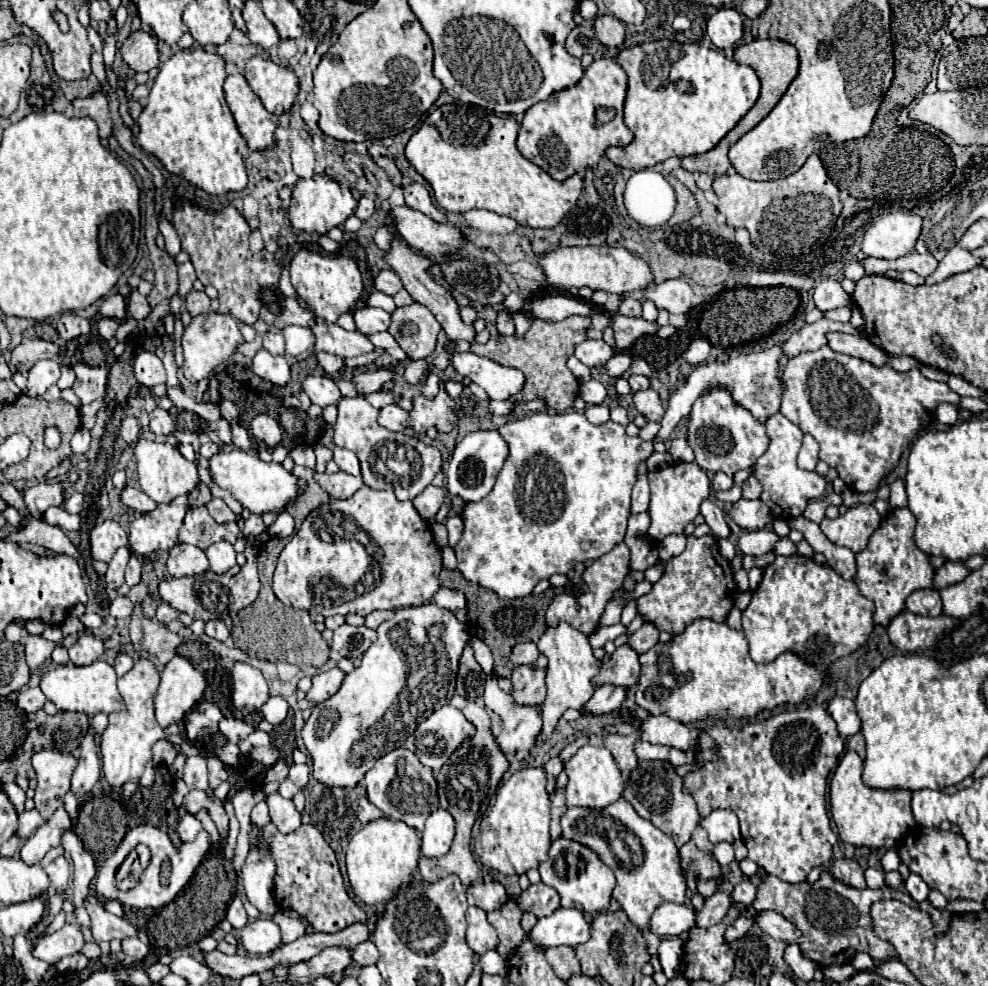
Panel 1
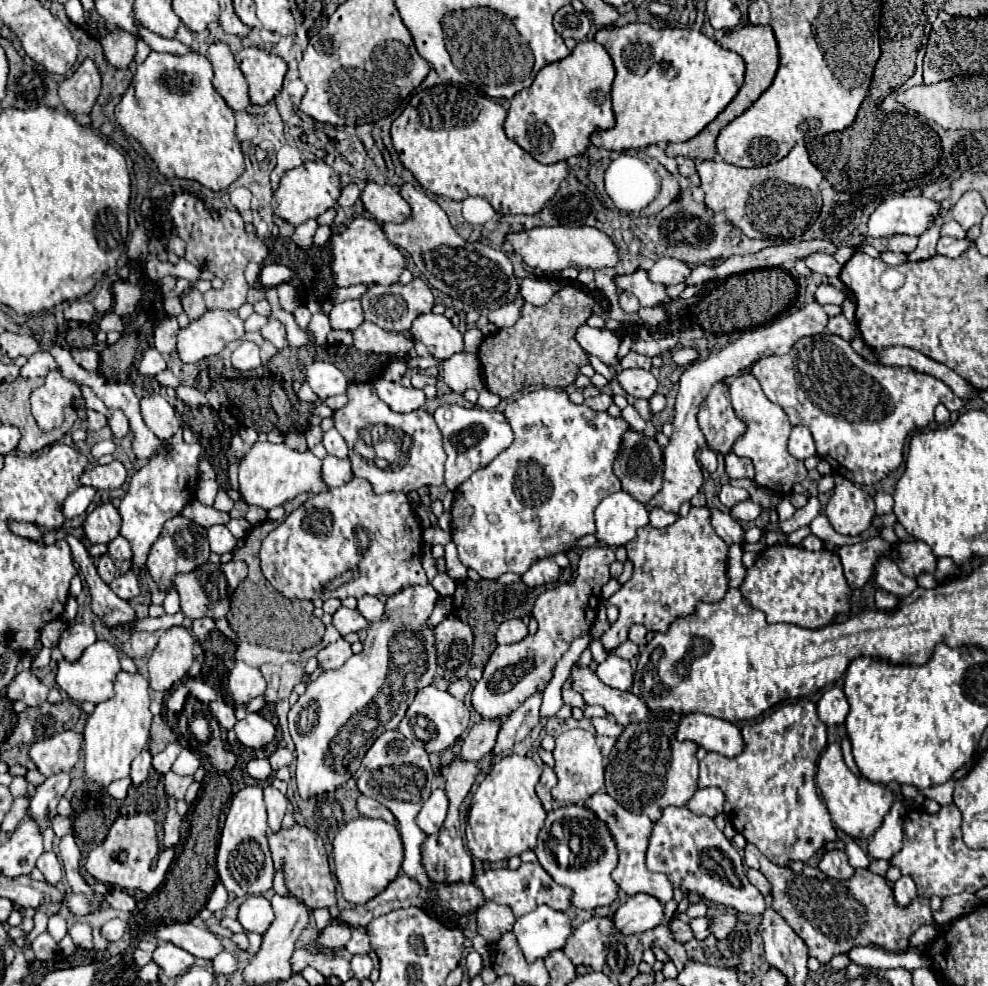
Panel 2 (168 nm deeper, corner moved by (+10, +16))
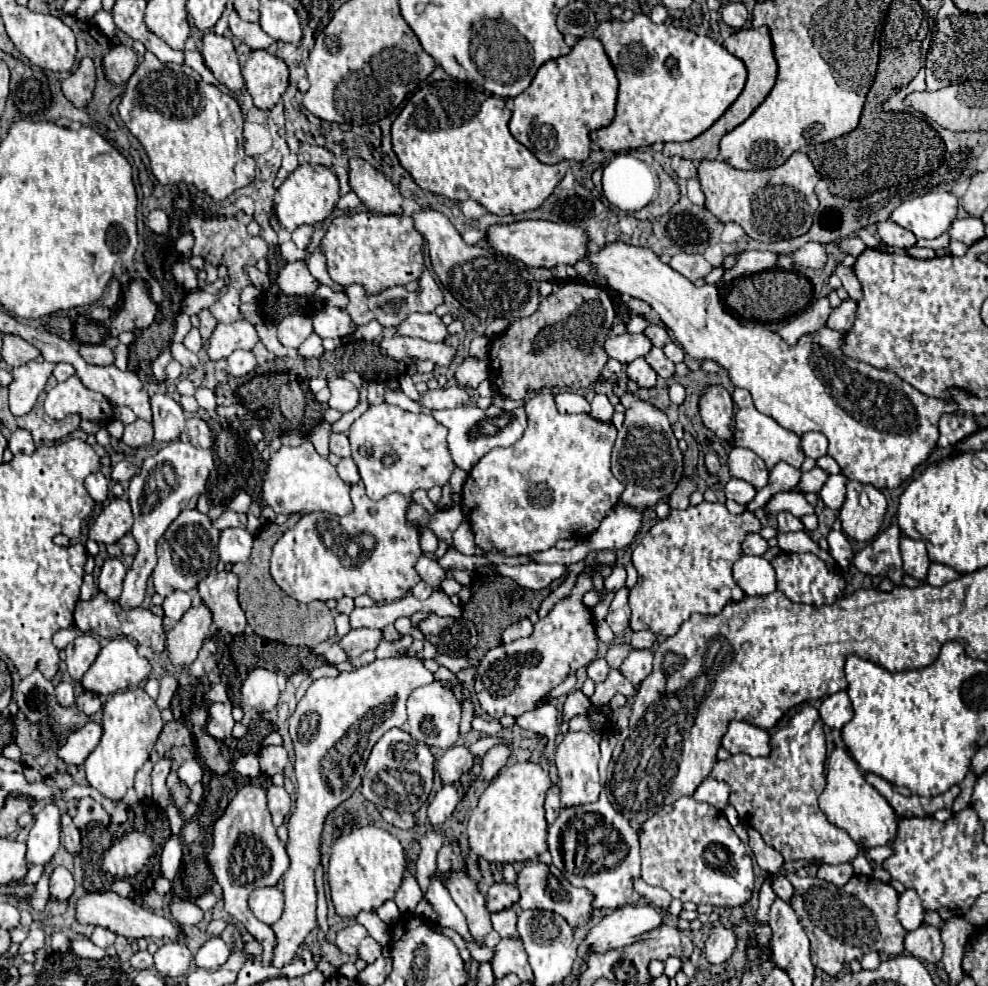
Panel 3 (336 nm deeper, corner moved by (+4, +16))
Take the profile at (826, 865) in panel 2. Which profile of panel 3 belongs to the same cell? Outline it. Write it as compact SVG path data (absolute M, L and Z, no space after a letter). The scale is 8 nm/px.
M845 862L845 864L821 864L817 876L831 882L831 884L841 886L841 884L847 884L849 878L853 876L853 866L849 862Z

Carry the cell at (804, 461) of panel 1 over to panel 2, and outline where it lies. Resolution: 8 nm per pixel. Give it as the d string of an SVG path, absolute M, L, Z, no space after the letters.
M795 426L791 430L791 436L789 436L789 454L799 458L799 460L805 460L805 458L817 454L813 436L811 436L811 432L805 426Z

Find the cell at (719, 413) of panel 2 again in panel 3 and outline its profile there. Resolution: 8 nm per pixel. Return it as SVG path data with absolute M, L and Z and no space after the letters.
M709 386L705 396L701 398L701 420L703 424L715 432L719 438L727 440L731 436L729 426L733 418L733 400L731 394L721 386Z

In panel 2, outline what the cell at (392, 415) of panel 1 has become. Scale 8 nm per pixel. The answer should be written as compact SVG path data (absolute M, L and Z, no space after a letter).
M379 378L375 382L375 390L379 394L379 398L393 410L393 412L413 412L425 406L427 398L423 390L417 388L403 388L397 382Z

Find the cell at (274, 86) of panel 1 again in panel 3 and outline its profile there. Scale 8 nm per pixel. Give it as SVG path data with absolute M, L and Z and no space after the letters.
M251 50L239 56L239 64L253 104L261 110L273 108L289 84L287 64L267 50Z

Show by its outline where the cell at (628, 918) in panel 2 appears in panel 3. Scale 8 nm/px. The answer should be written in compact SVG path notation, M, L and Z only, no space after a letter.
M629 904L617 908L615 912L605 916L595 928L591 928L585 942L597 952L607 952L609 948L621 948L639 942L641 934L651 932L661 924L663 916L655 906Z

